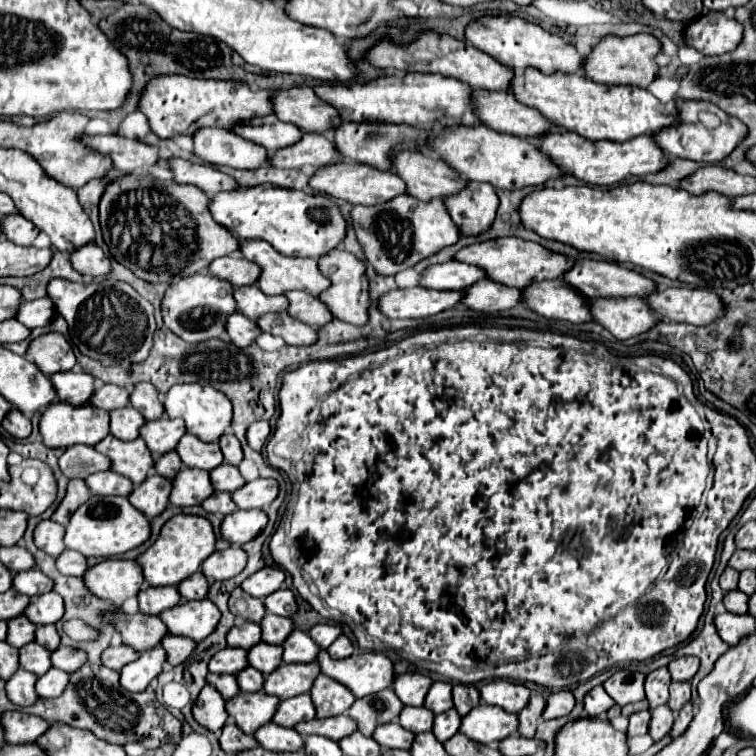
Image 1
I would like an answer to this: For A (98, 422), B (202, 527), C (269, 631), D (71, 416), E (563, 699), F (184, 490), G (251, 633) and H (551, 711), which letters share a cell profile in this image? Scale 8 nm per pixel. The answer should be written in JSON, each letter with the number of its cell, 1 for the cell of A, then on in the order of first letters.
{"A":1,"B":2,"C":3,"D":1,"E":4,"F":5,"G":6,"H":4}

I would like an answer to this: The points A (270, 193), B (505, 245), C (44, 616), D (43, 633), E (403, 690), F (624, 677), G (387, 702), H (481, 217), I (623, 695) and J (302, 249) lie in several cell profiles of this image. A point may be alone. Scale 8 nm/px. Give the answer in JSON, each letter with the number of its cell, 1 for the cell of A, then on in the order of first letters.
{"A":1,"B":2,"C":3,"D":4,"E":5,"F":6,"G":7,"H":8,"I":6,"J":1}

